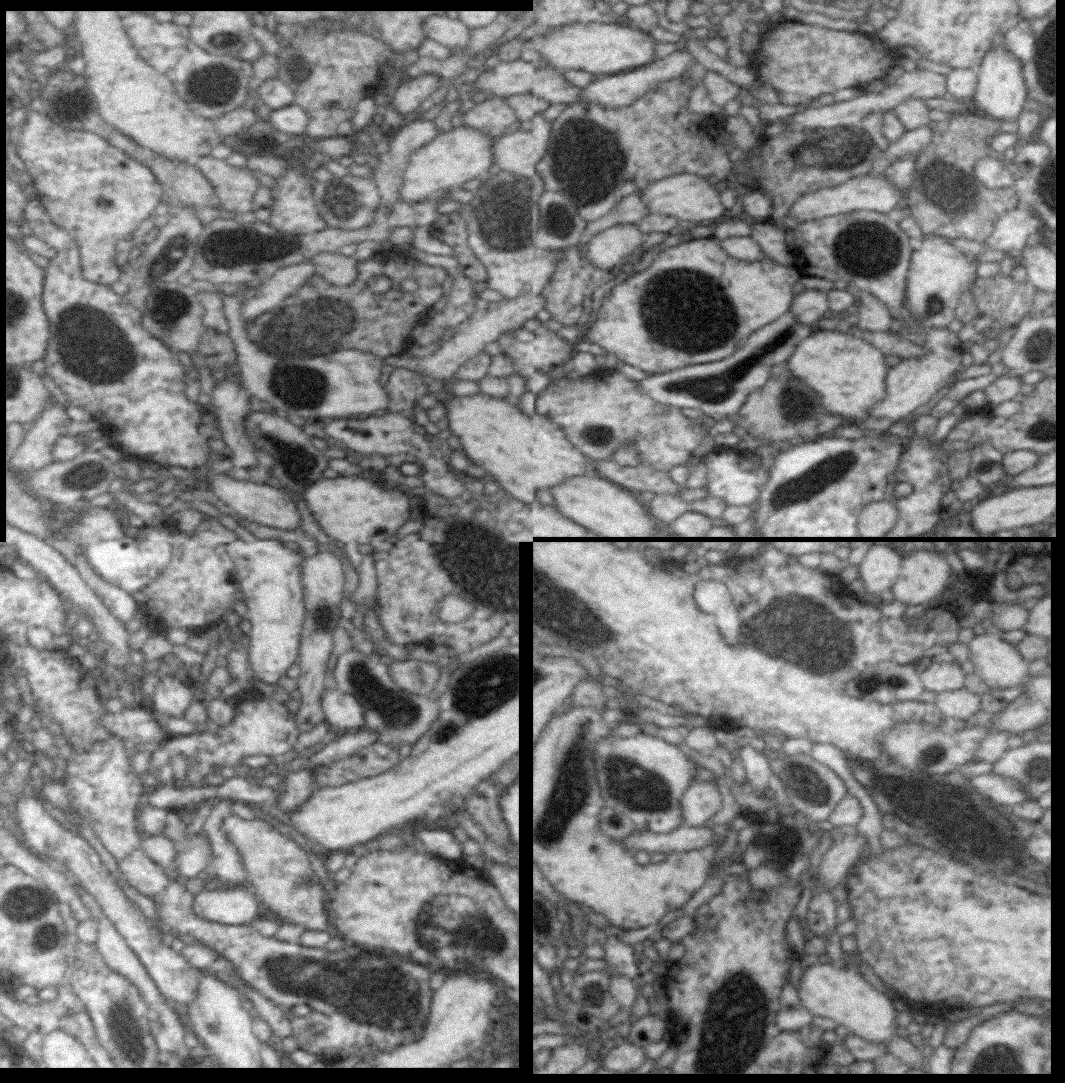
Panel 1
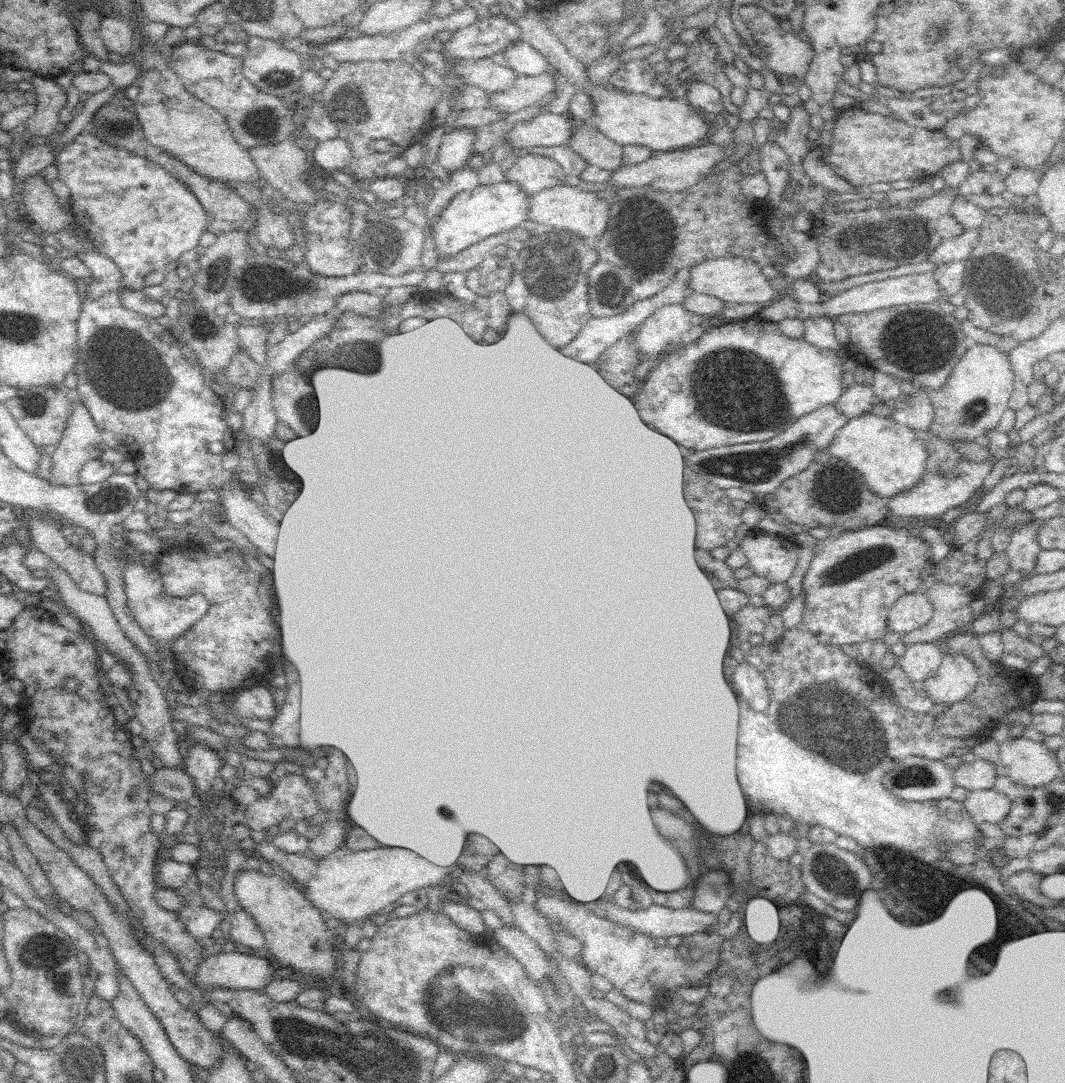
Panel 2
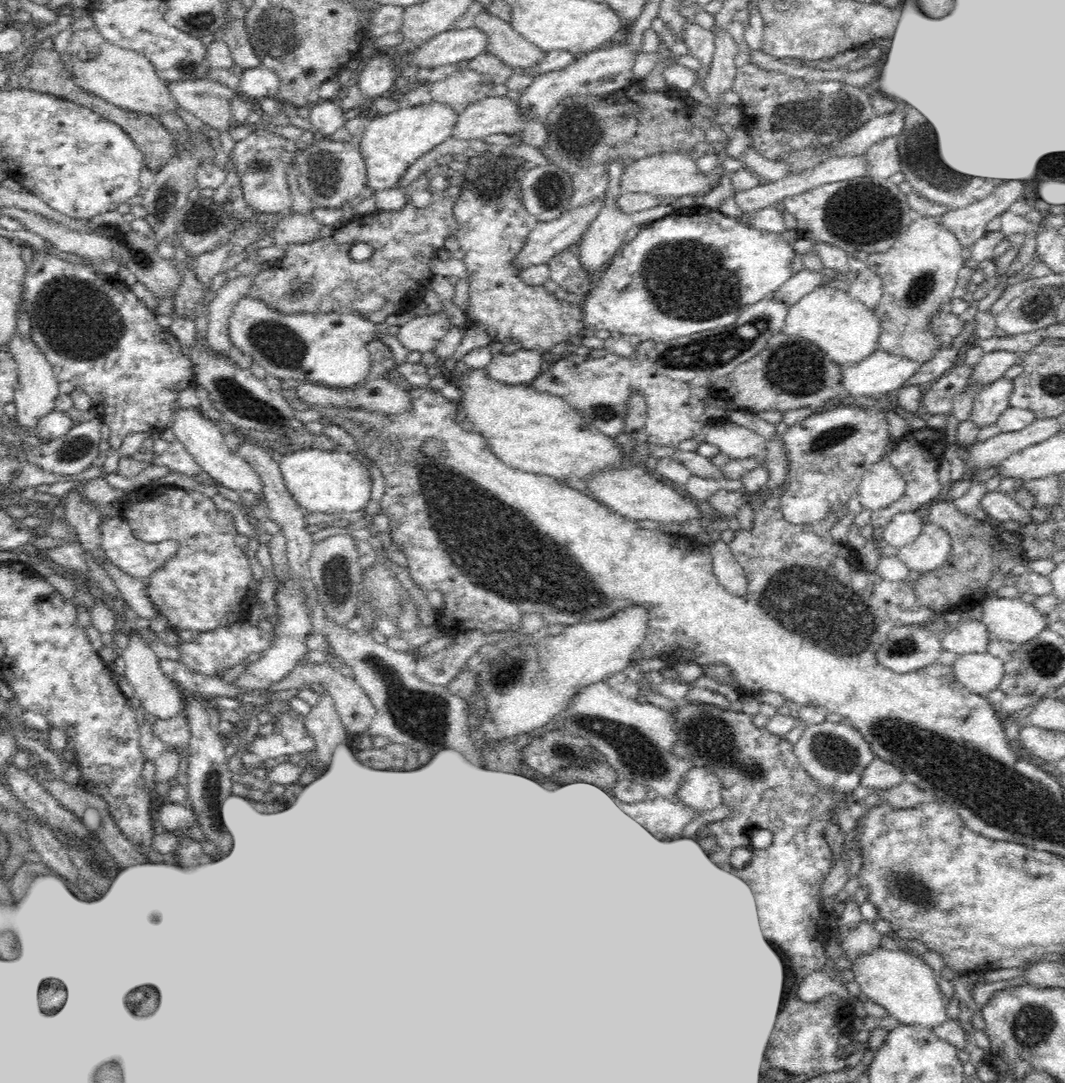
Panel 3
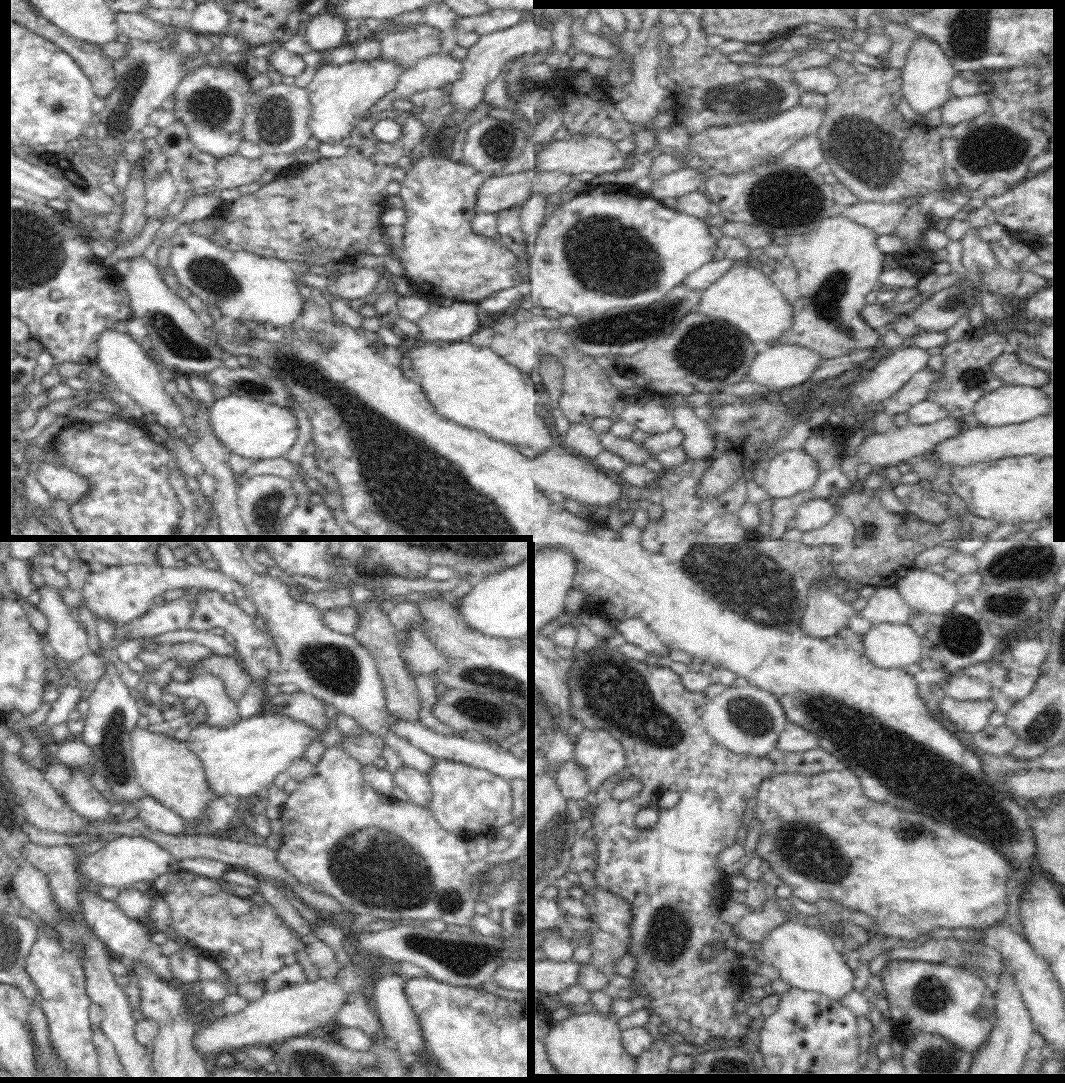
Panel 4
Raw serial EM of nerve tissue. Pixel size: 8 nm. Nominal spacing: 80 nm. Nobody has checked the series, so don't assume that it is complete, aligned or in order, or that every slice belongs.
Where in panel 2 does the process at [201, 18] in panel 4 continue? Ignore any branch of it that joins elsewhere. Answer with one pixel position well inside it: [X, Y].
[334, 154]

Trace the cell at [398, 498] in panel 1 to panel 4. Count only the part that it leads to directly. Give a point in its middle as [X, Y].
[258, 431]

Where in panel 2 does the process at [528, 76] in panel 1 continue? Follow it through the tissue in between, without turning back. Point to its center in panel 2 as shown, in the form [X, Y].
[551, 131]

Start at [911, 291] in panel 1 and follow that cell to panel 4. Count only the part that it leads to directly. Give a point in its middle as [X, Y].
[838, 265]

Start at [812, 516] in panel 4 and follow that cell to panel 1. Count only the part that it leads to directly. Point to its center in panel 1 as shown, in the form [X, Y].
[881, 567]

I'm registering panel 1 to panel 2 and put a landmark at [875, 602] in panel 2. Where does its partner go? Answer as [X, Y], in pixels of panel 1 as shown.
[842, 515]

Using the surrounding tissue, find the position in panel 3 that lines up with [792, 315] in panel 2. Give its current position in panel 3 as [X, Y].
[733, 199]

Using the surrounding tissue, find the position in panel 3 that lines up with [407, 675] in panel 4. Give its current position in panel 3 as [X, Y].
[503, 725]

